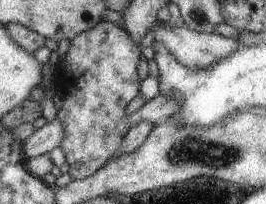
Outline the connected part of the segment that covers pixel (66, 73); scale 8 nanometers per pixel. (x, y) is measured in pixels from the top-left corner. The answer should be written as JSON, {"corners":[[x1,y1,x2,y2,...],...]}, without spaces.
{"corners":[[99,21,93,28,70,39,62,59,62,69,58,72,62,82,59,83,55,118,64,129,59,147,72,180,89,176,110,160,122,136,129,130,125,110,139,92,138,55,138,45,123,27,116,26,114,22]]}

